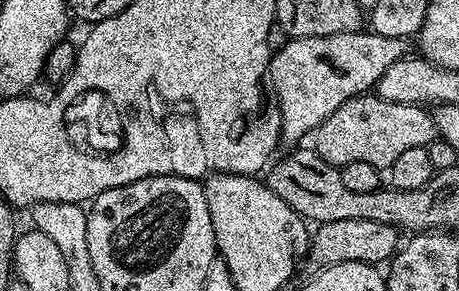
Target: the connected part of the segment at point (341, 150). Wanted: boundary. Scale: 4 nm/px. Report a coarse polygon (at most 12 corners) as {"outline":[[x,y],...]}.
{"outline":[[376,93],[317,128],[317,155],[389,169],[438,138],[432,114]]}

